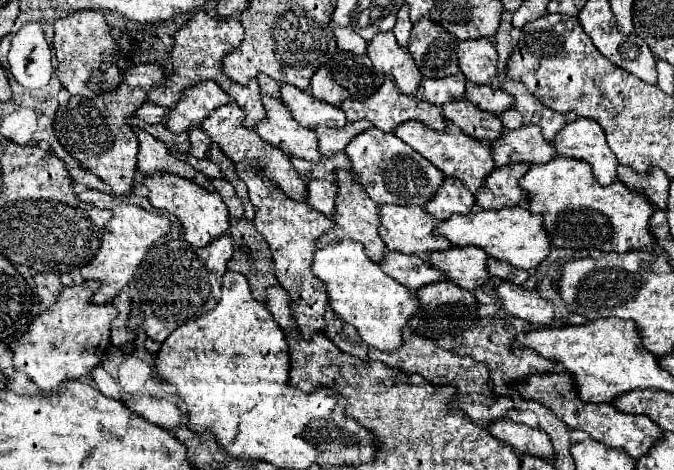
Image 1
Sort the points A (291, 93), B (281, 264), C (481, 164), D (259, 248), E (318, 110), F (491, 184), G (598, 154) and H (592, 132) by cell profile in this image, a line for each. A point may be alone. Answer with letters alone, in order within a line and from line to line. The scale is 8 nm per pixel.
A E
B
C
D
F
G H

